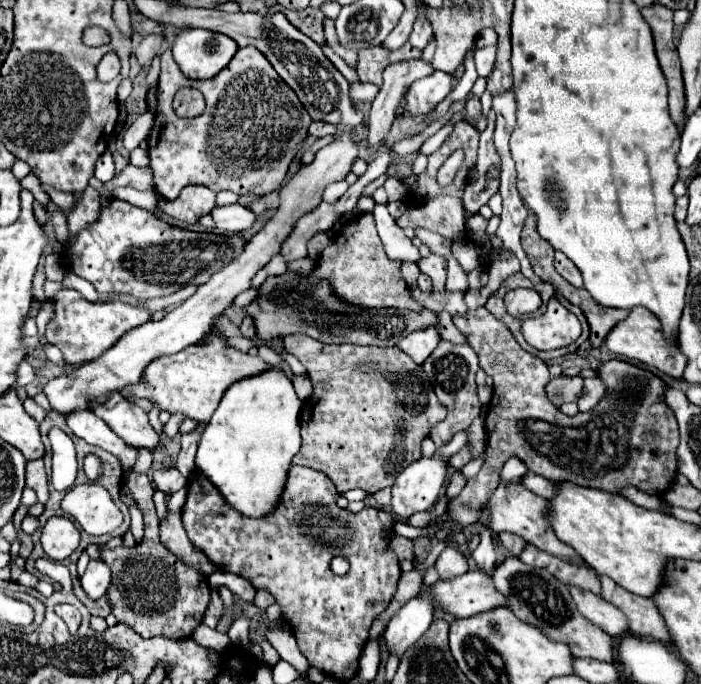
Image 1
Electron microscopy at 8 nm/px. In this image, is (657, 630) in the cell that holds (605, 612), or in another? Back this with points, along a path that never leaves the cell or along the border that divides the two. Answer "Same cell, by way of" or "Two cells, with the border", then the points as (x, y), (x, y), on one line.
Two cells, with the border (600, 594), (605, 601), (612, 603), (619, 611), (623, 612), (624, 618), (627, 618), (628, 621), (629, 633)

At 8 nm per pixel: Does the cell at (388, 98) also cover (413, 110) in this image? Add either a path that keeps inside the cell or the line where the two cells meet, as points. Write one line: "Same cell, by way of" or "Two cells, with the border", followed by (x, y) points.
Two cells, with the border (404, 100), (408, 88), (415, 81), (431, 75), (436, 70)

